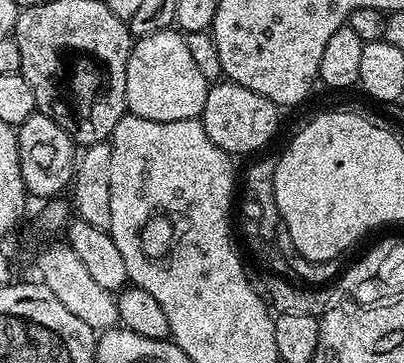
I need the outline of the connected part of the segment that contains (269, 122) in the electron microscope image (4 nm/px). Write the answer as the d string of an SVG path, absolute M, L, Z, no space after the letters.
M215 82L207 89L201 119L209 139L217 146L221 146L221 150L238 158L246 152L255 152L258 148L265 147L274 138L275 131L279 128L279 112L281 112L280 105L245 86L230 82Z

